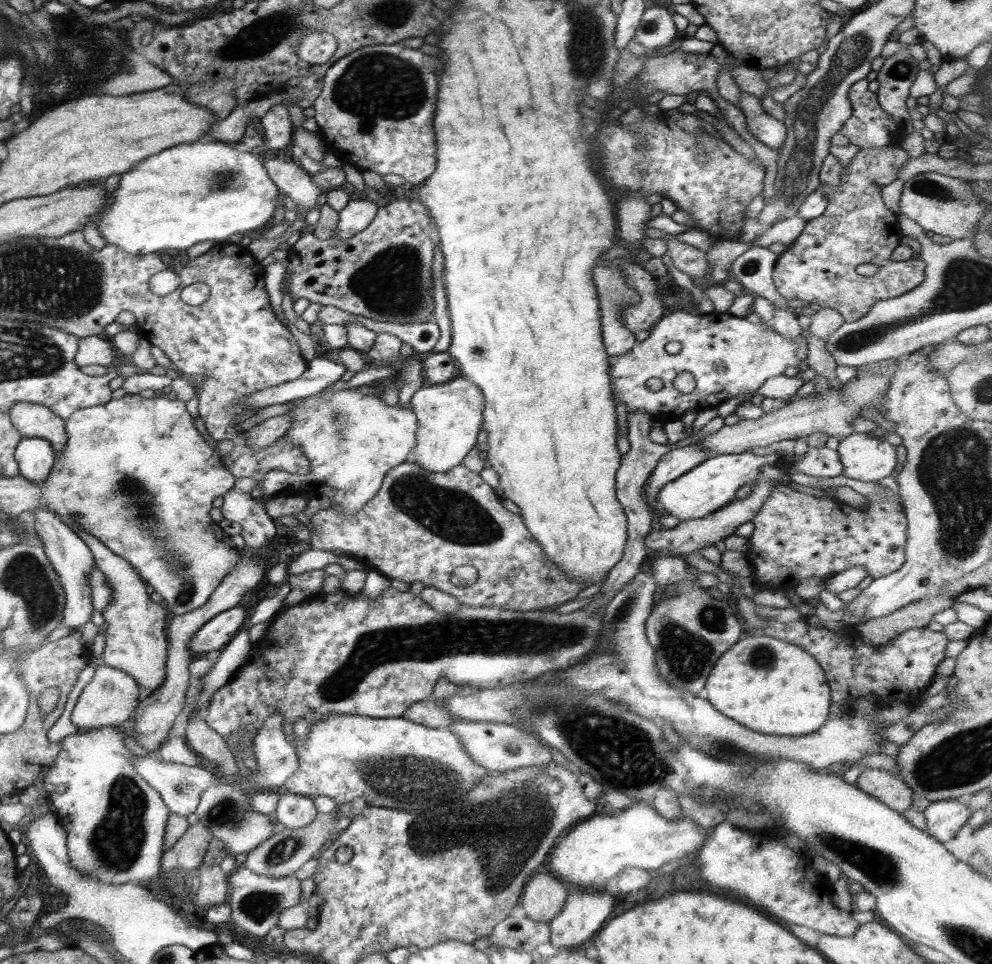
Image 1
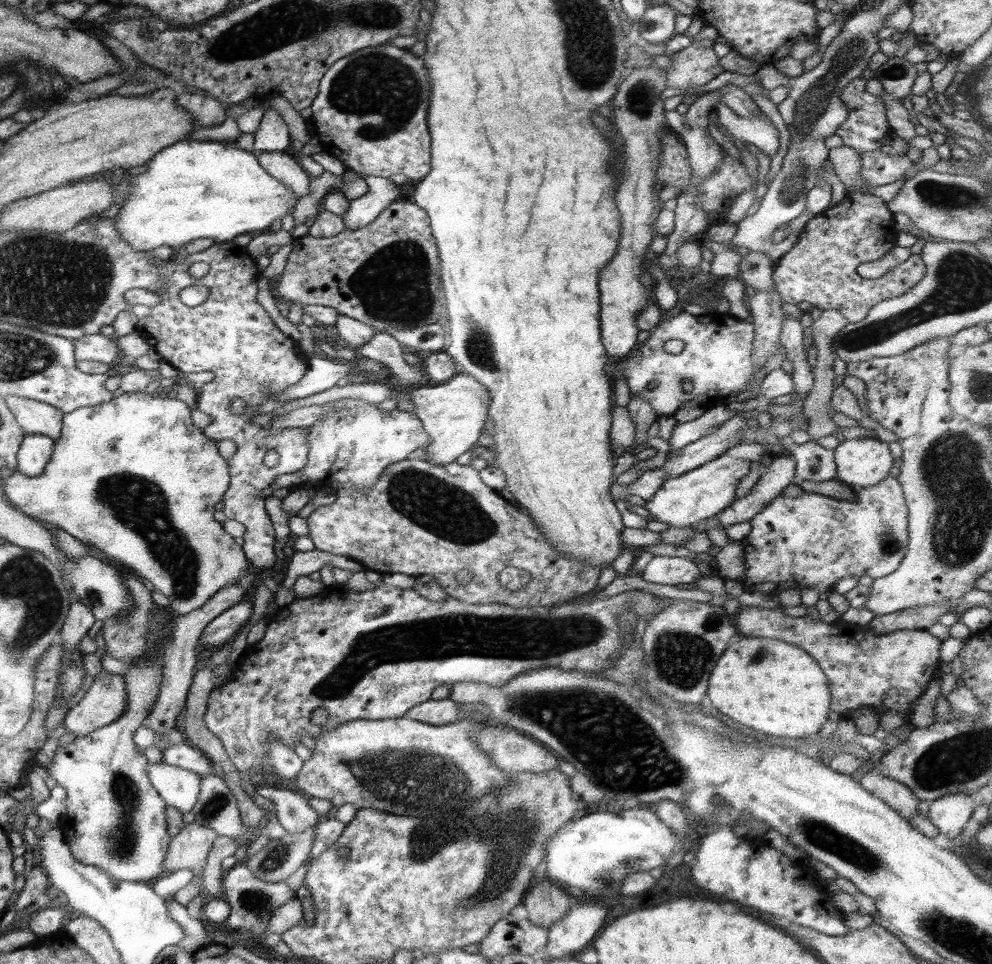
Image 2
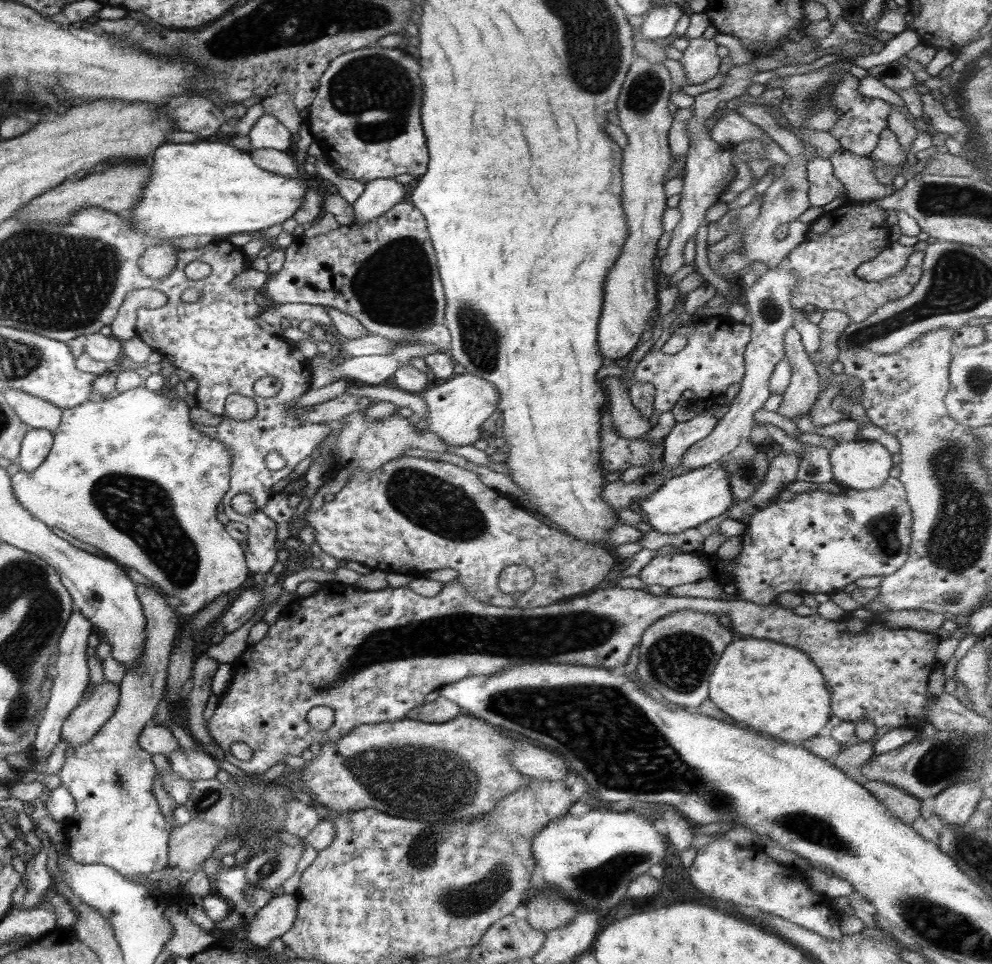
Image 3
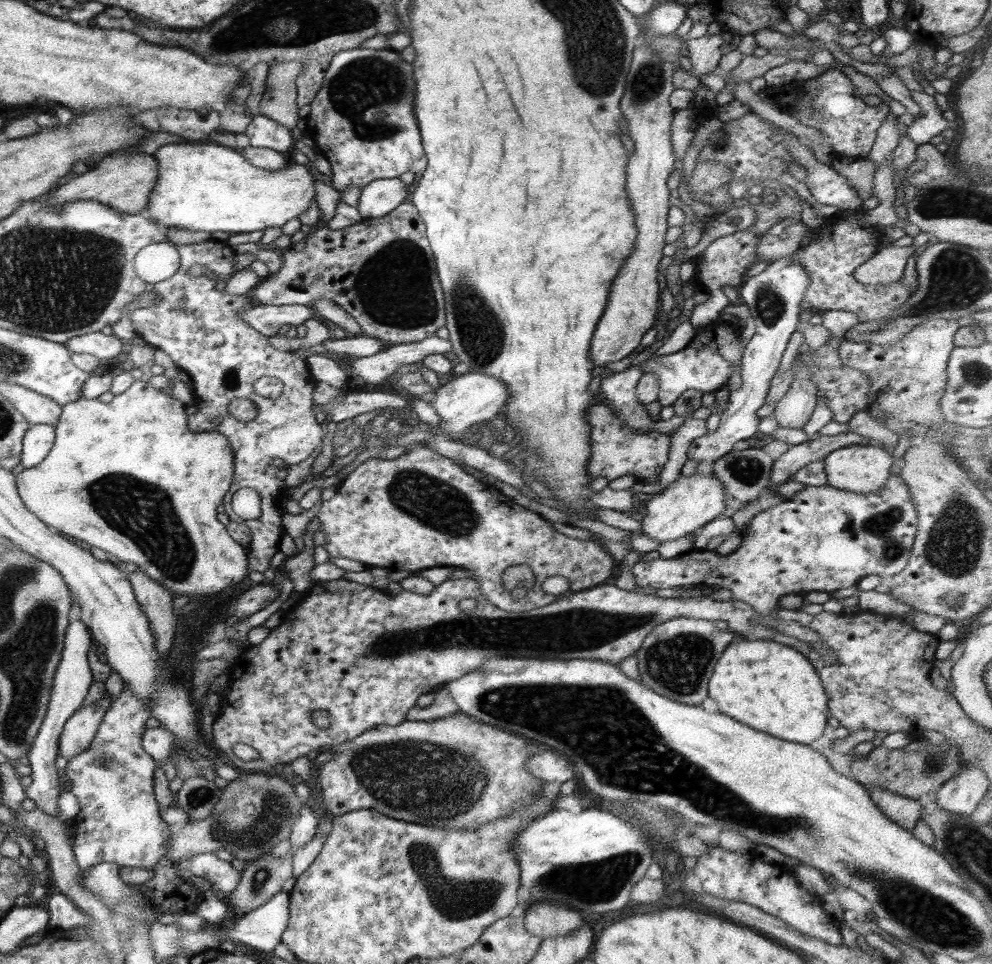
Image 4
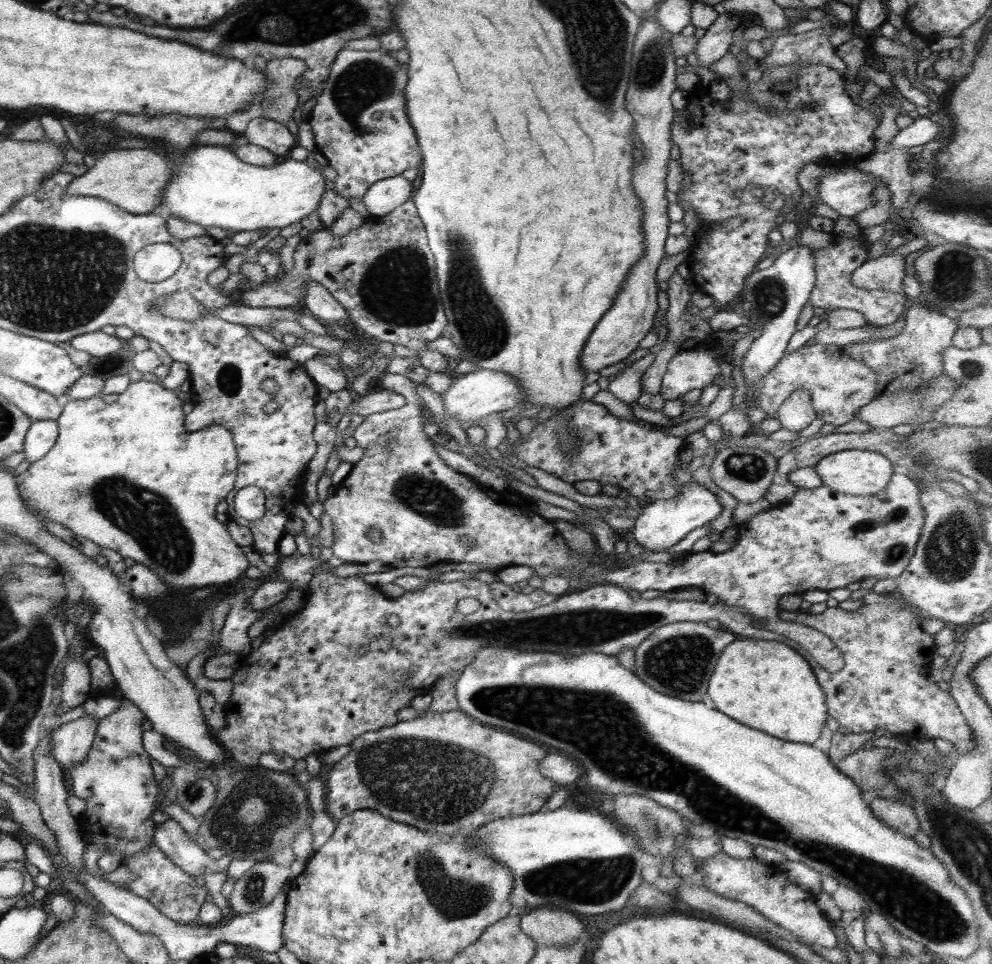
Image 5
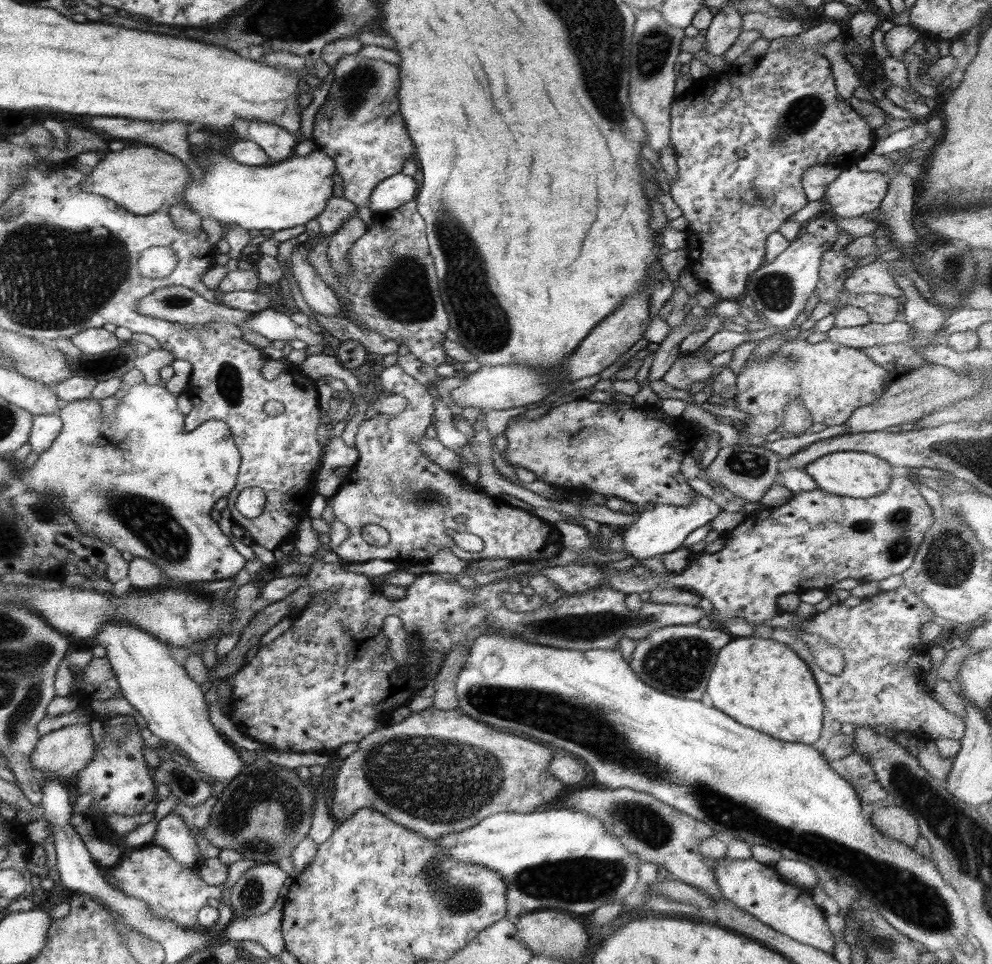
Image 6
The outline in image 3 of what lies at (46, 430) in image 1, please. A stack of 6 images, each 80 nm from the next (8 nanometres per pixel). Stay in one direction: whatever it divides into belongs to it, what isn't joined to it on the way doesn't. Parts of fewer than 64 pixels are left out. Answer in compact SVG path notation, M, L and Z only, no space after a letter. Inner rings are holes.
M6 390L3 392L6 402L30 429L46 429L54 434L61 423L63 409L26 392Z

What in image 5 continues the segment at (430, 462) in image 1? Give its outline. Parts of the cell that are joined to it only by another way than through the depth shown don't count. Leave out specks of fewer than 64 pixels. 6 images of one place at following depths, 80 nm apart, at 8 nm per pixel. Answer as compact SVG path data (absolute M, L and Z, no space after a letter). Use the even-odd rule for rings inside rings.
M477 369L454 379L453 384L442 395L442 405L449 417L458 419L462 426L476 424L477 420L495 412L510 411L514 406L525 402L524 390L507 372Z

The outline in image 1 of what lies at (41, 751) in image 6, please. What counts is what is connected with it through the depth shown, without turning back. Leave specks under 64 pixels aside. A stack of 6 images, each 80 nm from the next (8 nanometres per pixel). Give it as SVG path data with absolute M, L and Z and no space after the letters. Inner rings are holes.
M104 664L95 668L95 673L78 697L71 712L71 721L78 729L101 729L102 727L120 727L129 724L135 708L143 697L142 686L126 671Z

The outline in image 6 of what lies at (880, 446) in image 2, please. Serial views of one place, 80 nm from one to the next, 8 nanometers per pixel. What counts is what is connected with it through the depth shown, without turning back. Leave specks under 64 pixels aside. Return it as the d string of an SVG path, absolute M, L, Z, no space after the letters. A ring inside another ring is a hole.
M833 452L821 456L802 469L816 482L817 488L850 498L870 498L882 494L892 479L891 464L867 452Z

